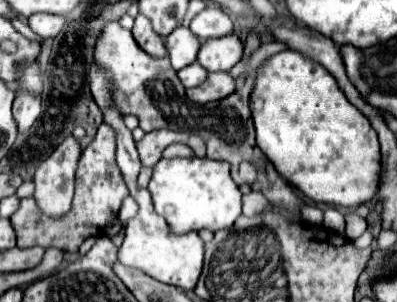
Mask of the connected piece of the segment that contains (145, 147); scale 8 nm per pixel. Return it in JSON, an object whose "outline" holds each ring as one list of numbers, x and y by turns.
{"outline":[[150,131,142,137,142,141,136,143,138,147,138,153,140,153,140,159,142,159,142,165,146,167,154,167,160,157,162,157,162,151,172,145,172,143,184,143,188,147,192,147,192,151,198,155,198,157,204,157,206,155,206,147,204,147,204,139,200,139,200,135,192,135,192,133,186,133,186,131]]}

